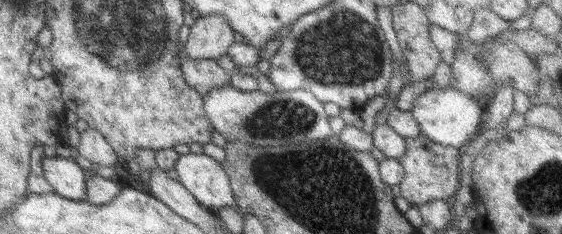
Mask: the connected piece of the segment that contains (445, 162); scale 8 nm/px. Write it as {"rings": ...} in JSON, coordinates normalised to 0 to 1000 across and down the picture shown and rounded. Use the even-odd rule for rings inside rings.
{"rings":[[[754,577],[719,590],[719,620],[722,620],[722,650],[706,679],[717,722],[715,765],[708,782],[712,842],[717,842],[731,880],[763,868],[769,855],[802,863],[817,799],[820,641],[779,620],[758,594]]]}

